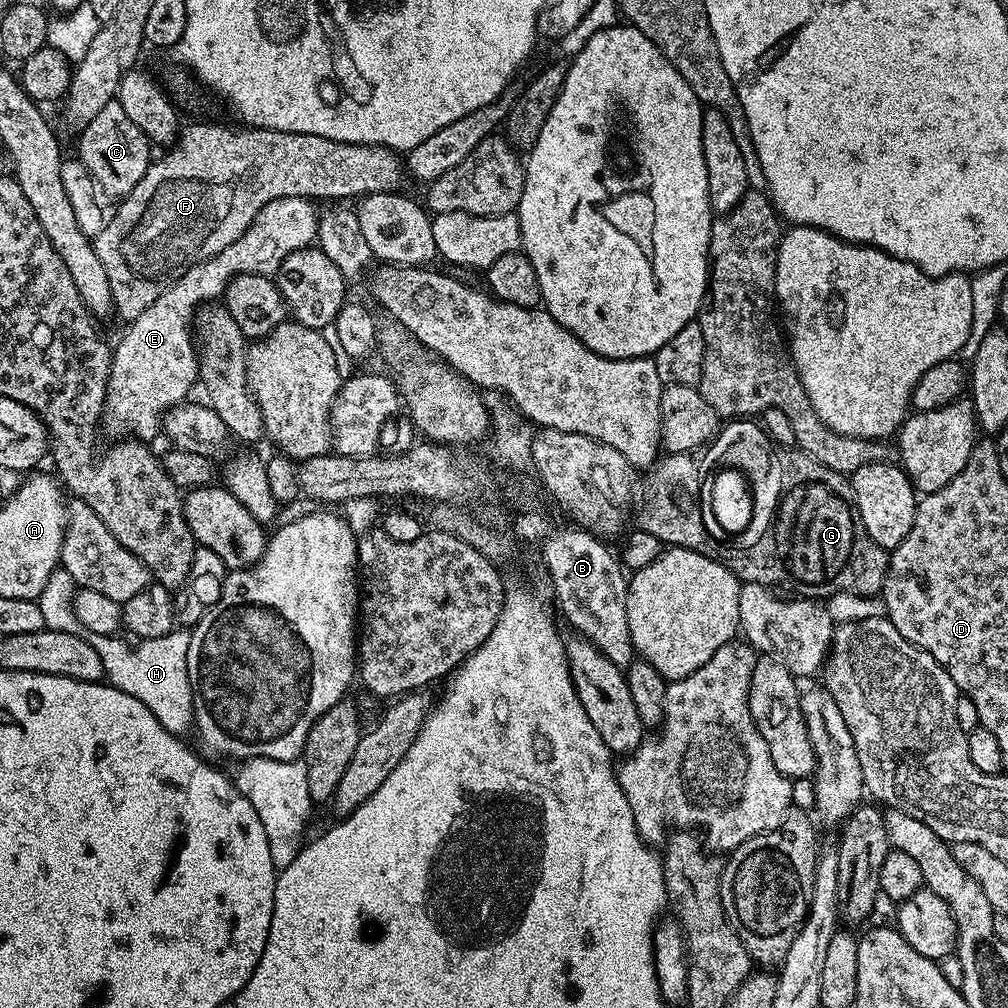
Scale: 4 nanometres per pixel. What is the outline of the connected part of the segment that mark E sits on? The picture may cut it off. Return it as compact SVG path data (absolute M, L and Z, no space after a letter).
M299 196L298 198L278 198L274 202L266 202L262 210L250 222L246 234L238 238L238 242L230 242L226 250L214 254L201 264L194 265L178 282L174 282L136 320L127 325L124 337L114 344L112 354L112 370L108 379L108 394L104 399L104 414L102 417L103 431L108 431L112 438L128 438L131 432L144 432L147 428L159 429L162 417L172 407L177 398L184 398L198 380L200 362L198 348L194 343L194 321L198 309L205 302L216 302L223 297L226 286L238 274L258 274L272 276L282 266L282 262L294 250L309 247L316 240L316 231L320 221L320 212L311 199Z

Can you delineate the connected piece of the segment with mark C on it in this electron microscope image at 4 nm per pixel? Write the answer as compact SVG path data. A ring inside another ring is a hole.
M117 99L106 102L106 106L102 106L102 110L98 110L98 114L94 114L94 118L83 125L81 132L84 133L80 136L79 160L88 167L97 185L109 197L127 196L134 190L134 186L138 186L142 174L146 174L150 163L150 141L142 134L142 130L138 130L138 126L134 126Z

